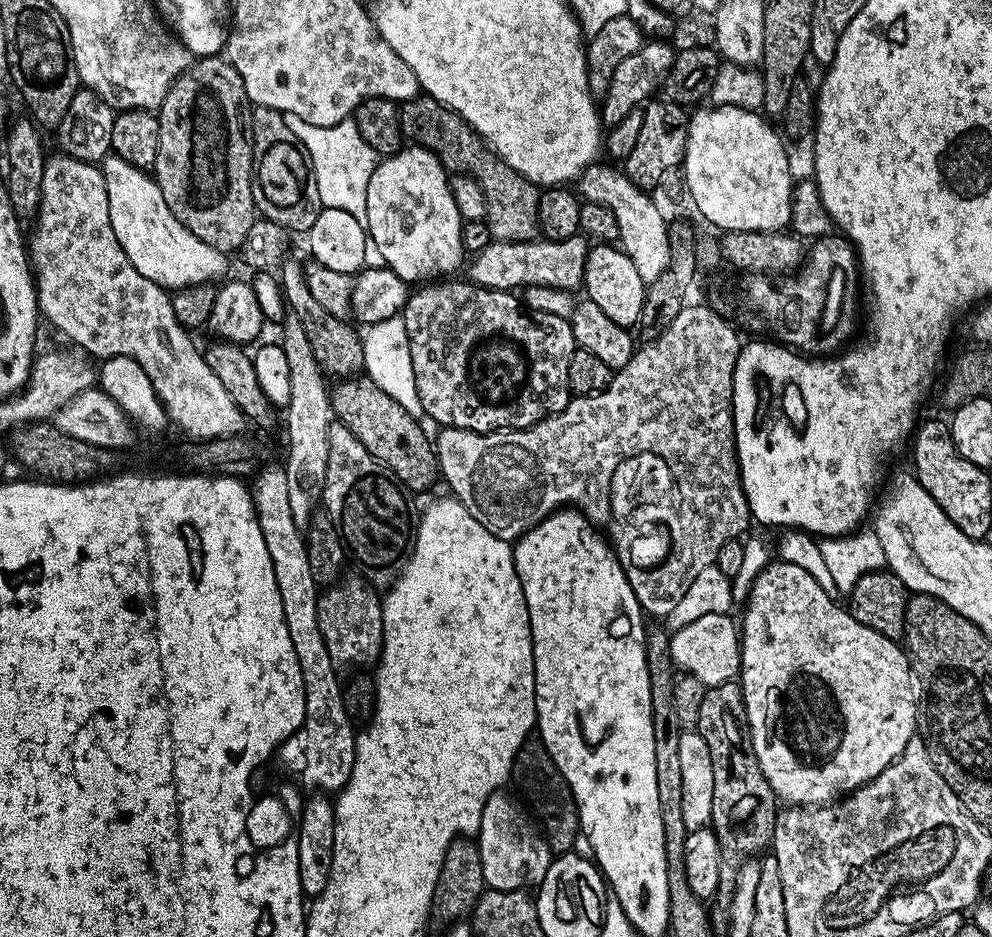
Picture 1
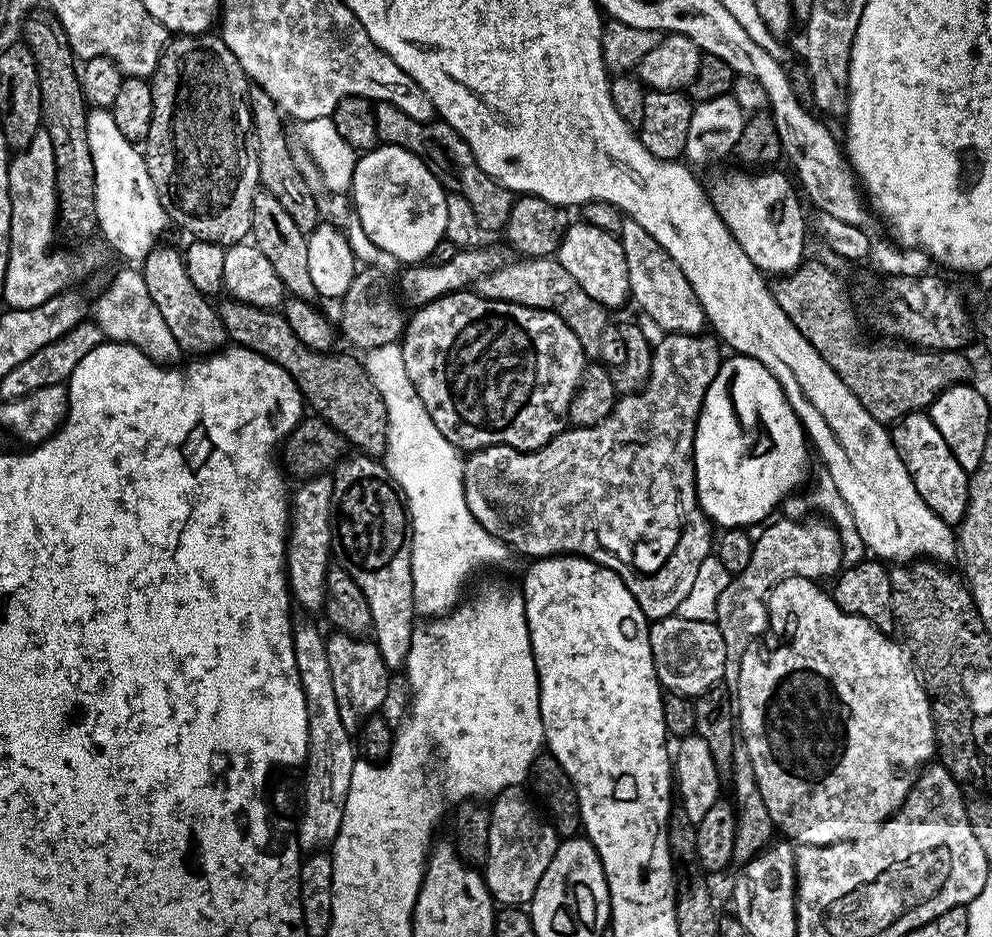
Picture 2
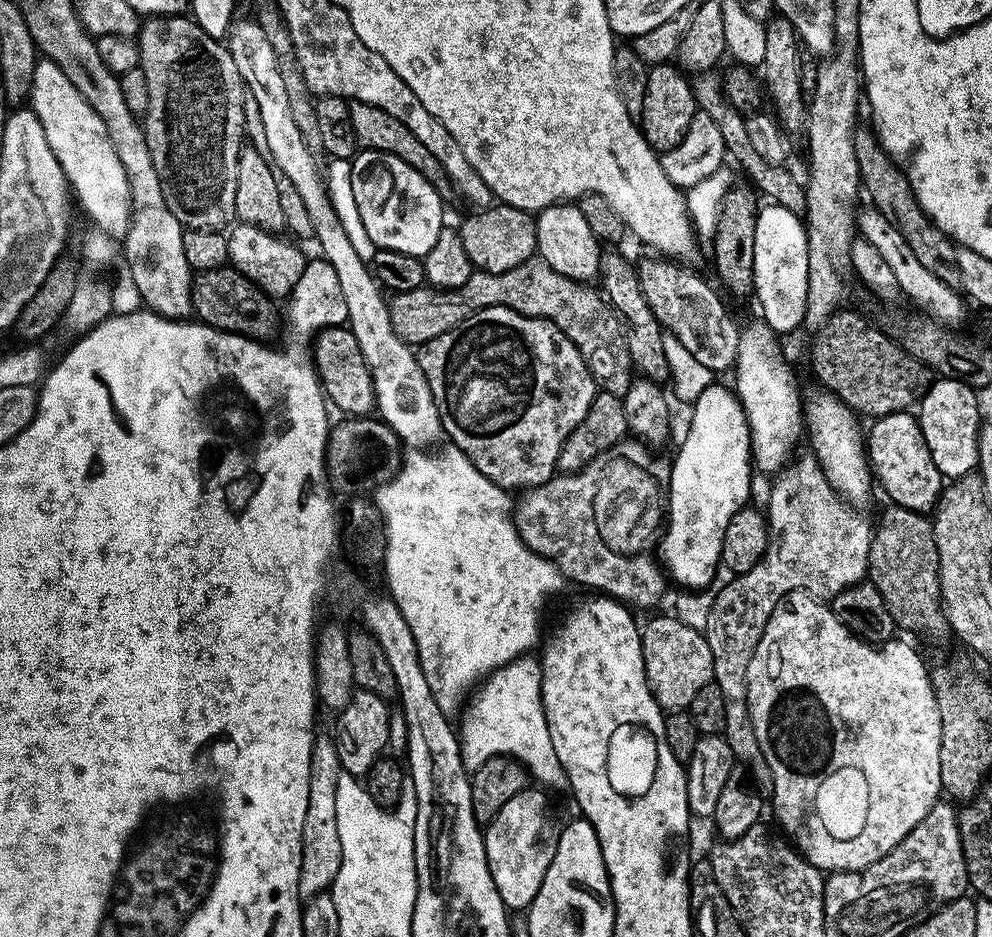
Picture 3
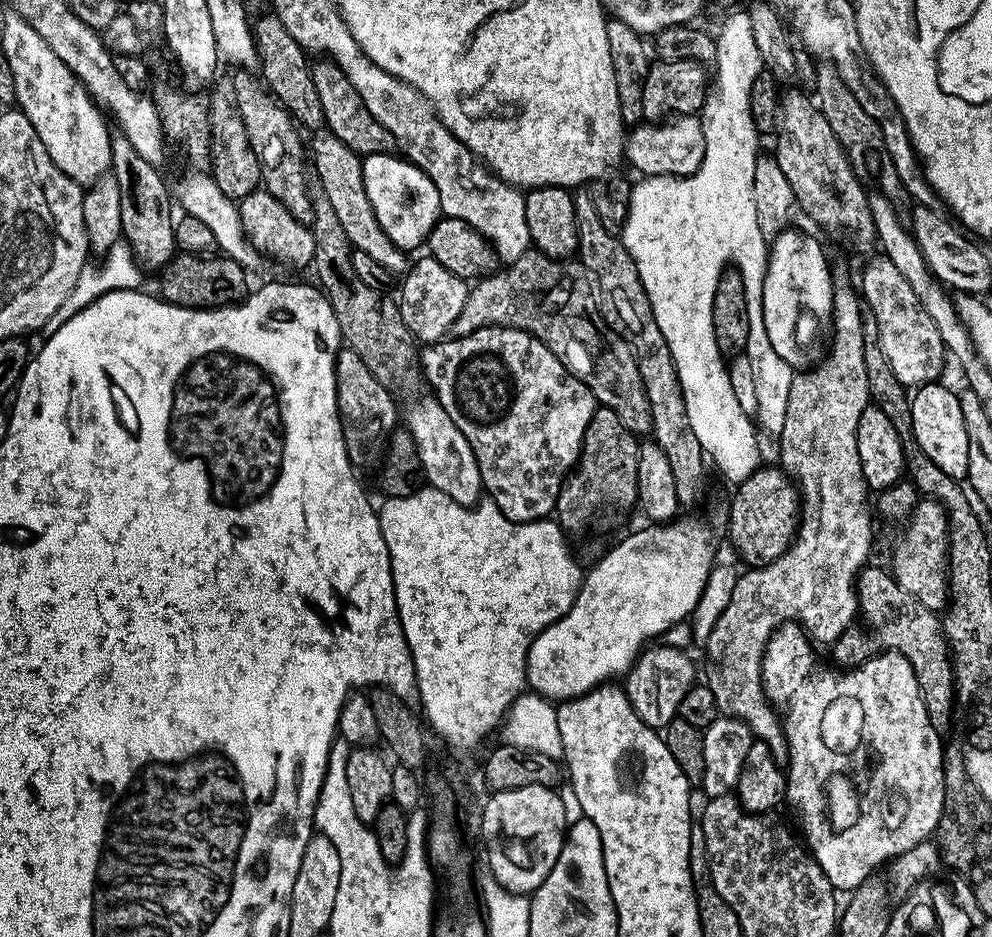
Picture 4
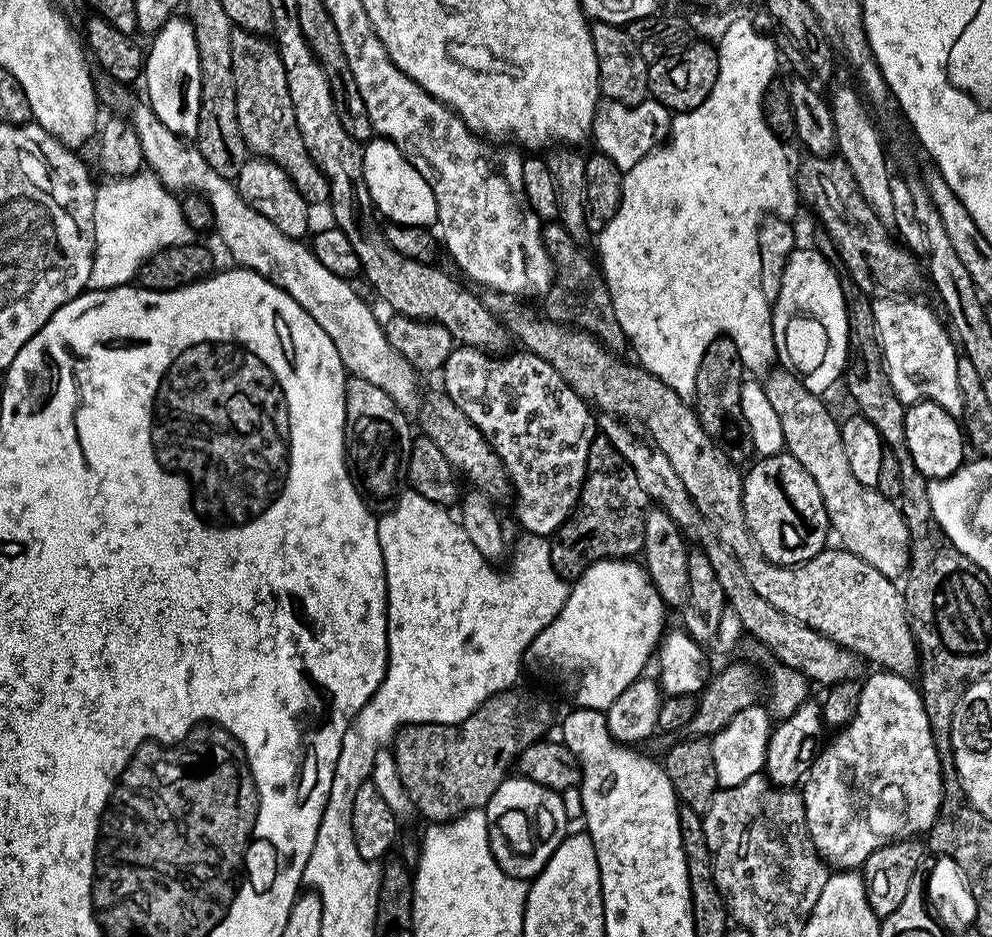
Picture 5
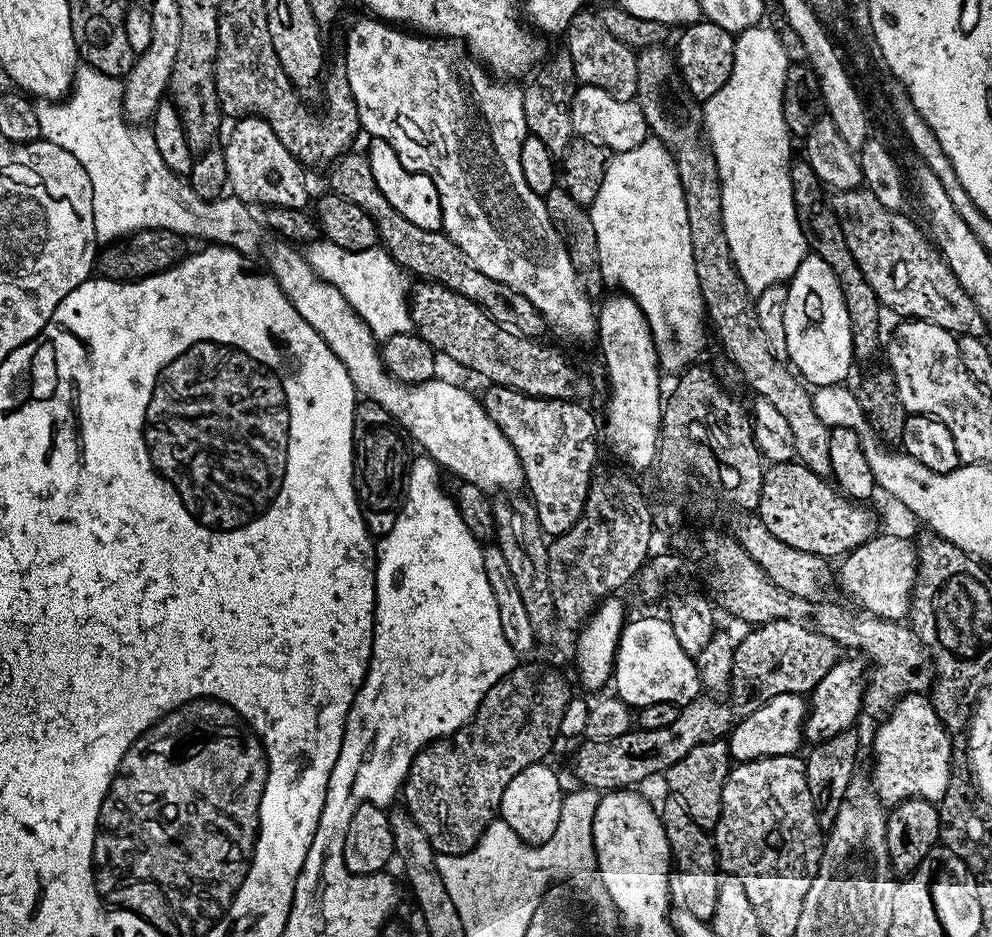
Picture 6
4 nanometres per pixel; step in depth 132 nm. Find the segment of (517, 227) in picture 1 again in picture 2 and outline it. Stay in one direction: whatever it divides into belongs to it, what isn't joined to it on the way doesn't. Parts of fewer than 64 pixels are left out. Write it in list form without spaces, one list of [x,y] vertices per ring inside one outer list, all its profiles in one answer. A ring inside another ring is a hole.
[[[383,102],[376,104],[374,122],[378,126],[380,144],[393,144],[414,153],[445,189],[459,192],[462,198],[466,198],[466,202],[470,202],[470,207],[478,218],[478,226],[482,226],[486,234],[499,233],[503,229],[510,218],[514,194],[480,169],[476,159],[472,157],[470,146],[466,146],[464,139],[453,133],[450,125],[415,120],[410,118],[410,114],[398,110],[398,106]]]

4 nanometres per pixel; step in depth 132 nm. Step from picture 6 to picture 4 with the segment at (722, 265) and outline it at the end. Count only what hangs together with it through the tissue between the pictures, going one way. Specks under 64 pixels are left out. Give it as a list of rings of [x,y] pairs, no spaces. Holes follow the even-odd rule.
[[[921,499],[906,521],[908,529],[892,552],[890,571],[893,578],[922,606],[939,613],[948,599],[948,513],[936,501]]]

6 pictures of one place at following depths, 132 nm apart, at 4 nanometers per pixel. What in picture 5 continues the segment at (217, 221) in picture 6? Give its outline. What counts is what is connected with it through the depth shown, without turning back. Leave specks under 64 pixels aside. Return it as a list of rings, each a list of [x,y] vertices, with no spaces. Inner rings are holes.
[[[150,170],[135,172],[132,176],[108,178],[96,189],[94,202],[94,258],[90,266],[88,288],[121,288],[123,284],[132,284],[139,277],[140,268],[155,252],[170,246],[191,244],[198,233],[182,214],[182,206],[177,193],[168,189]]]

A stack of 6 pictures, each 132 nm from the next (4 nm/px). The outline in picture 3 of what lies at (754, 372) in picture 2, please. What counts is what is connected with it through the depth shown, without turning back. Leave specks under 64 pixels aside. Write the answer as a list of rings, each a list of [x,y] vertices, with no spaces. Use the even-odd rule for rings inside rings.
[[[712,384],[709,388],[702,390],[701,396],[697,398],[692,409],[692,421],[688,424],[688,433],[684,436],[684,441],[680,444],[680,449],[676,452],[676,461],[671,461],[670,471],[668,473],[668,481],[666,483],[666,526],[668,522],[668,529],[663,529],[662,535],[659,537],[658,546],[660,542],[660,556],[664,559],[663,567],[666,569],[667,575],[672,576],[685,589],[688,590],[704,590],[709,587],[712,581],[712,575],[717,565],[720,564],[720,551],[722,550],[722,534],[726,534],[726,526],[730,526],[730,518],[734,518],[736,511],[745,507],[749,503],[749,496],[751,494],[751,480],[754,475],[754,463],[752,452],[752,434],[748,428],[747,414],[740,401],[737,399],[735,391],[729,390],[727,392],[724,388],[718,388],[718,385]]]

